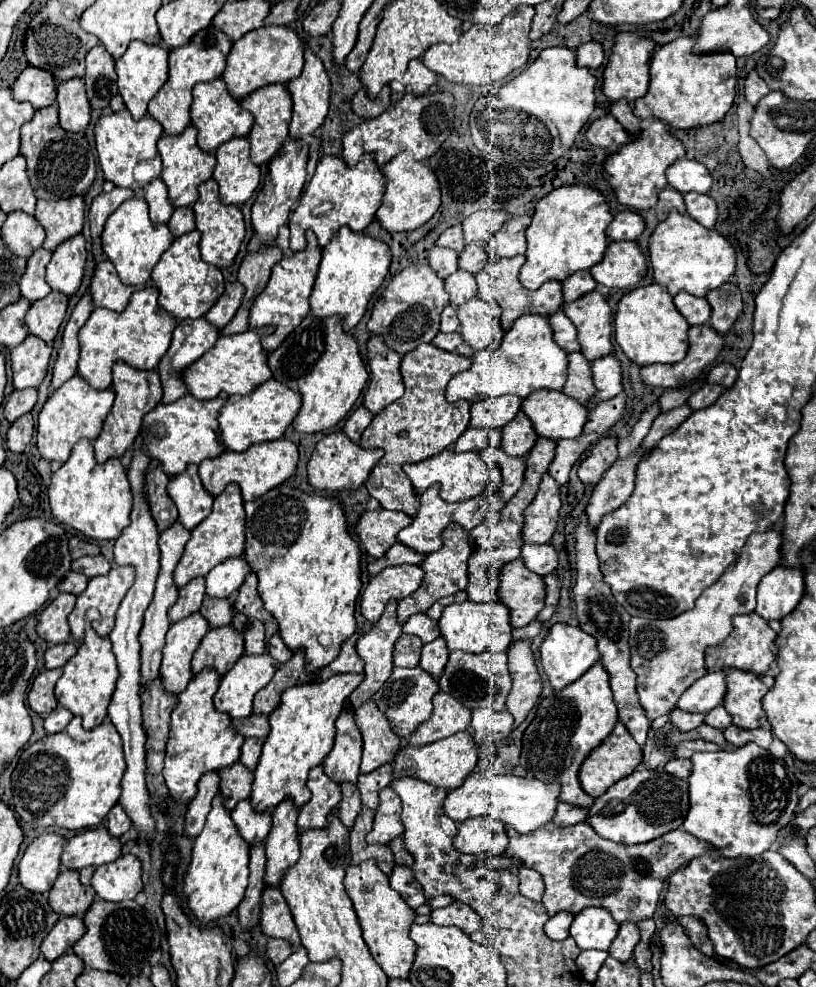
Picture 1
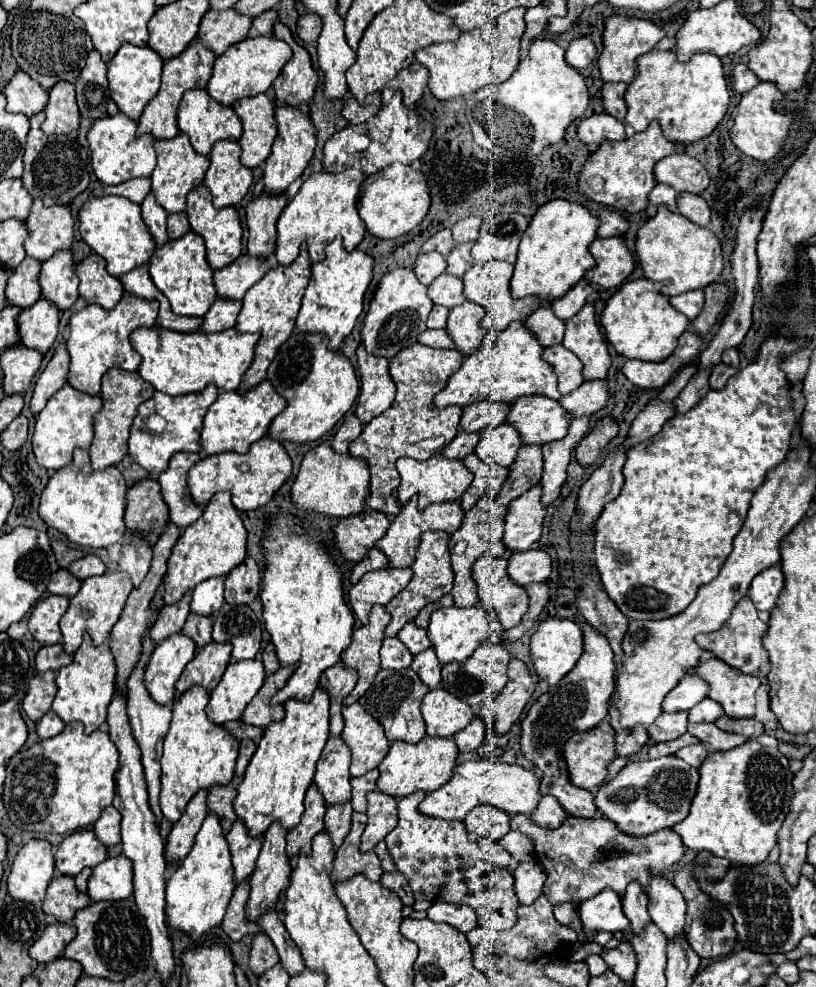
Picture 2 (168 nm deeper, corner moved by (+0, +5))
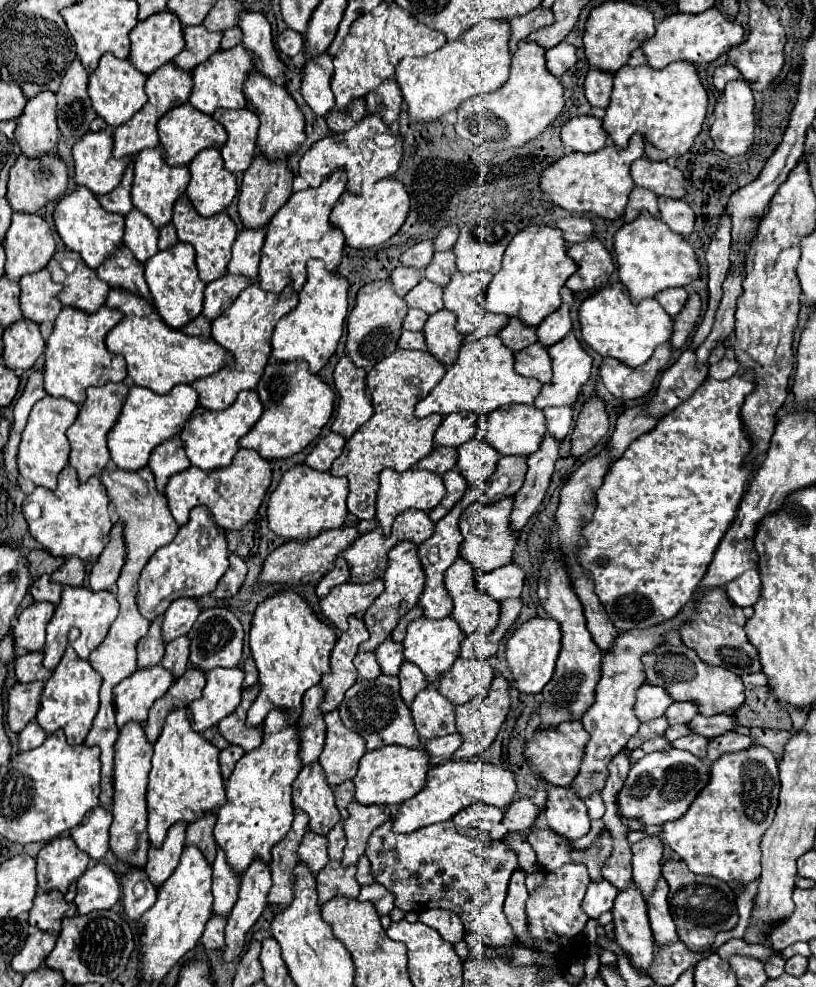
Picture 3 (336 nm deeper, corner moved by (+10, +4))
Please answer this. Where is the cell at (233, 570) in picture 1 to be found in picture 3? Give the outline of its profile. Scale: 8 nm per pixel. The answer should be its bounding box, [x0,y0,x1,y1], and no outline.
[163,597,201,643]

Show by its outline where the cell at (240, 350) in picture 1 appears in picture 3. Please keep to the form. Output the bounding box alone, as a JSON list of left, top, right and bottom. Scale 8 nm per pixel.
[105,289,233,395]

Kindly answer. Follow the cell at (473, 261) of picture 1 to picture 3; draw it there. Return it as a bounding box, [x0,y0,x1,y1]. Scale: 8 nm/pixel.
[425,251,457,287]

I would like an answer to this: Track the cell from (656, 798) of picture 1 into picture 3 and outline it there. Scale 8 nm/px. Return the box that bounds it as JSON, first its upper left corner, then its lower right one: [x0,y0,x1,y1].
[617,747,709,827]

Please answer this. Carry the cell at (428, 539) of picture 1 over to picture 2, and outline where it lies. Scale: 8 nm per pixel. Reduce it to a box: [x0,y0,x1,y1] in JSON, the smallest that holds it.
[375,498,427,568]

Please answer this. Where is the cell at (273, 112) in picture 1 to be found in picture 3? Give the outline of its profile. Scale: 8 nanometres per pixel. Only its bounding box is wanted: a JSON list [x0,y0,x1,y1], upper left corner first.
[213,109,259,173]

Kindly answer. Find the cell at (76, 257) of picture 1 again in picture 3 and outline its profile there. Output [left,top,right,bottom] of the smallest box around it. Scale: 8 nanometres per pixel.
[19,269,63,323]

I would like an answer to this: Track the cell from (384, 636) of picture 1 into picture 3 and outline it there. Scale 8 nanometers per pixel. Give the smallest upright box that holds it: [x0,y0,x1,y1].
[321,617,369,713]

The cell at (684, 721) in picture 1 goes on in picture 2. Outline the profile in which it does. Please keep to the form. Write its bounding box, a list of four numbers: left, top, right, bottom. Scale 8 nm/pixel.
[647,712,687,742]

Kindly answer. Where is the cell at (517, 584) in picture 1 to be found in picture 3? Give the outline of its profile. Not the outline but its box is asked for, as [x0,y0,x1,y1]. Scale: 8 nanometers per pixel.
[445,557,501,635]

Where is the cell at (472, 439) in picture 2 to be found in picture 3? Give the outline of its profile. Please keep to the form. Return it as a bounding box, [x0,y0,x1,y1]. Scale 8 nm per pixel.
[419,447,457,475]

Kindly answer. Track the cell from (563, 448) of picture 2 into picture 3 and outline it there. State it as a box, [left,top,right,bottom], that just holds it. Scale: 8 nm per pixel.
[511,435,559,531]

